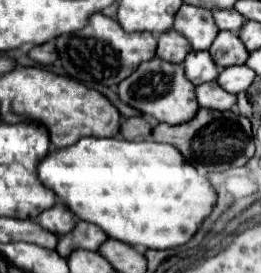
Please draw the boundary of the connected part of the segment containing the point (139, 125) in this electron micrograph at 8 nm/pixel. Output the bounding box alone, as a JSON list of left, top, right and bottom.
[120,117,152,141]

